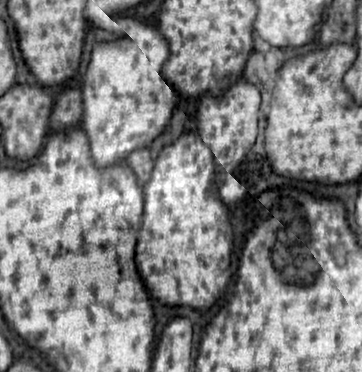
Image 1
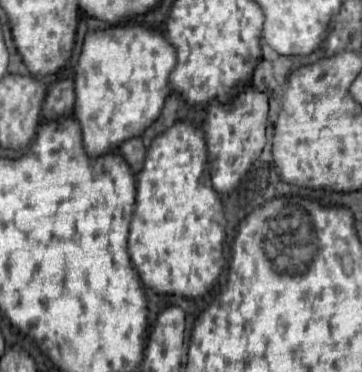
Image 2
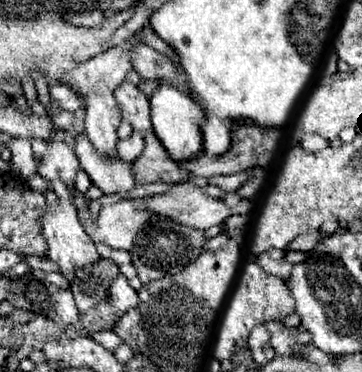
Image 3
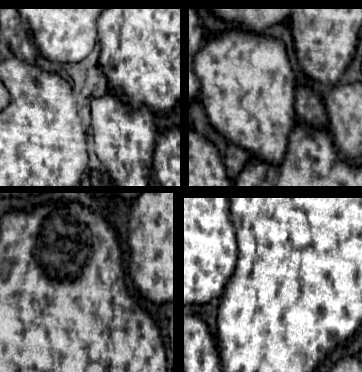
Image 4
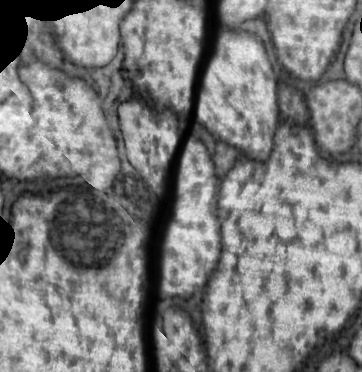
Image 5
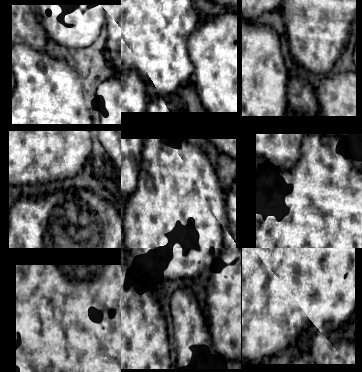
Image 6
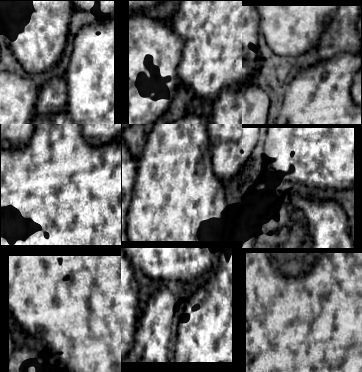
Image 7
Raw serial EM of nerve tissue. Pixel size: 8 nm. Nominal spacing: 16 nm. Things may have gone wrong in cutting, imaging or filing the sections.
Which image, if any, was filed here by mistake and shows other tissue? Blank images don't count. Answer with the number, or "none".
3

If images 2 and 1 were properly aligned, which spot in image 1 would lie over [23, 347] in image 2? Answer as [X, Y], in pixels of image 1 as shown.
[30, 356]

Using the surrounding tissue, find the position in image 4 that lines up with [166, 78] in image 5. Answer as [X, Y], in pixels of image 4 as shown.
[140, 72]

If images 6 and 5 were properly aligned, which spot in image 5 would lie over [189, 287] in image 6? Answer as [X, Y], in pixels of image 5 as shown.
[182, 306]

